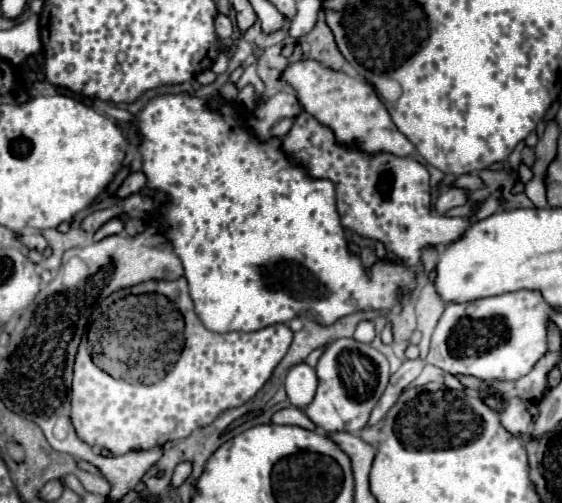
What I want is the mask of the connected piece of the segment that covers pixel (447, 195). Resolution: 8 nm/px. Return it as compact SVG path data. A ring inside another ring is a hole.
M450 188L450 190L446 190L438 196L434 210L436 210L436 214L446 214L450 208L460 206L464 202L466 202L466 192L460 190L460 188Z

